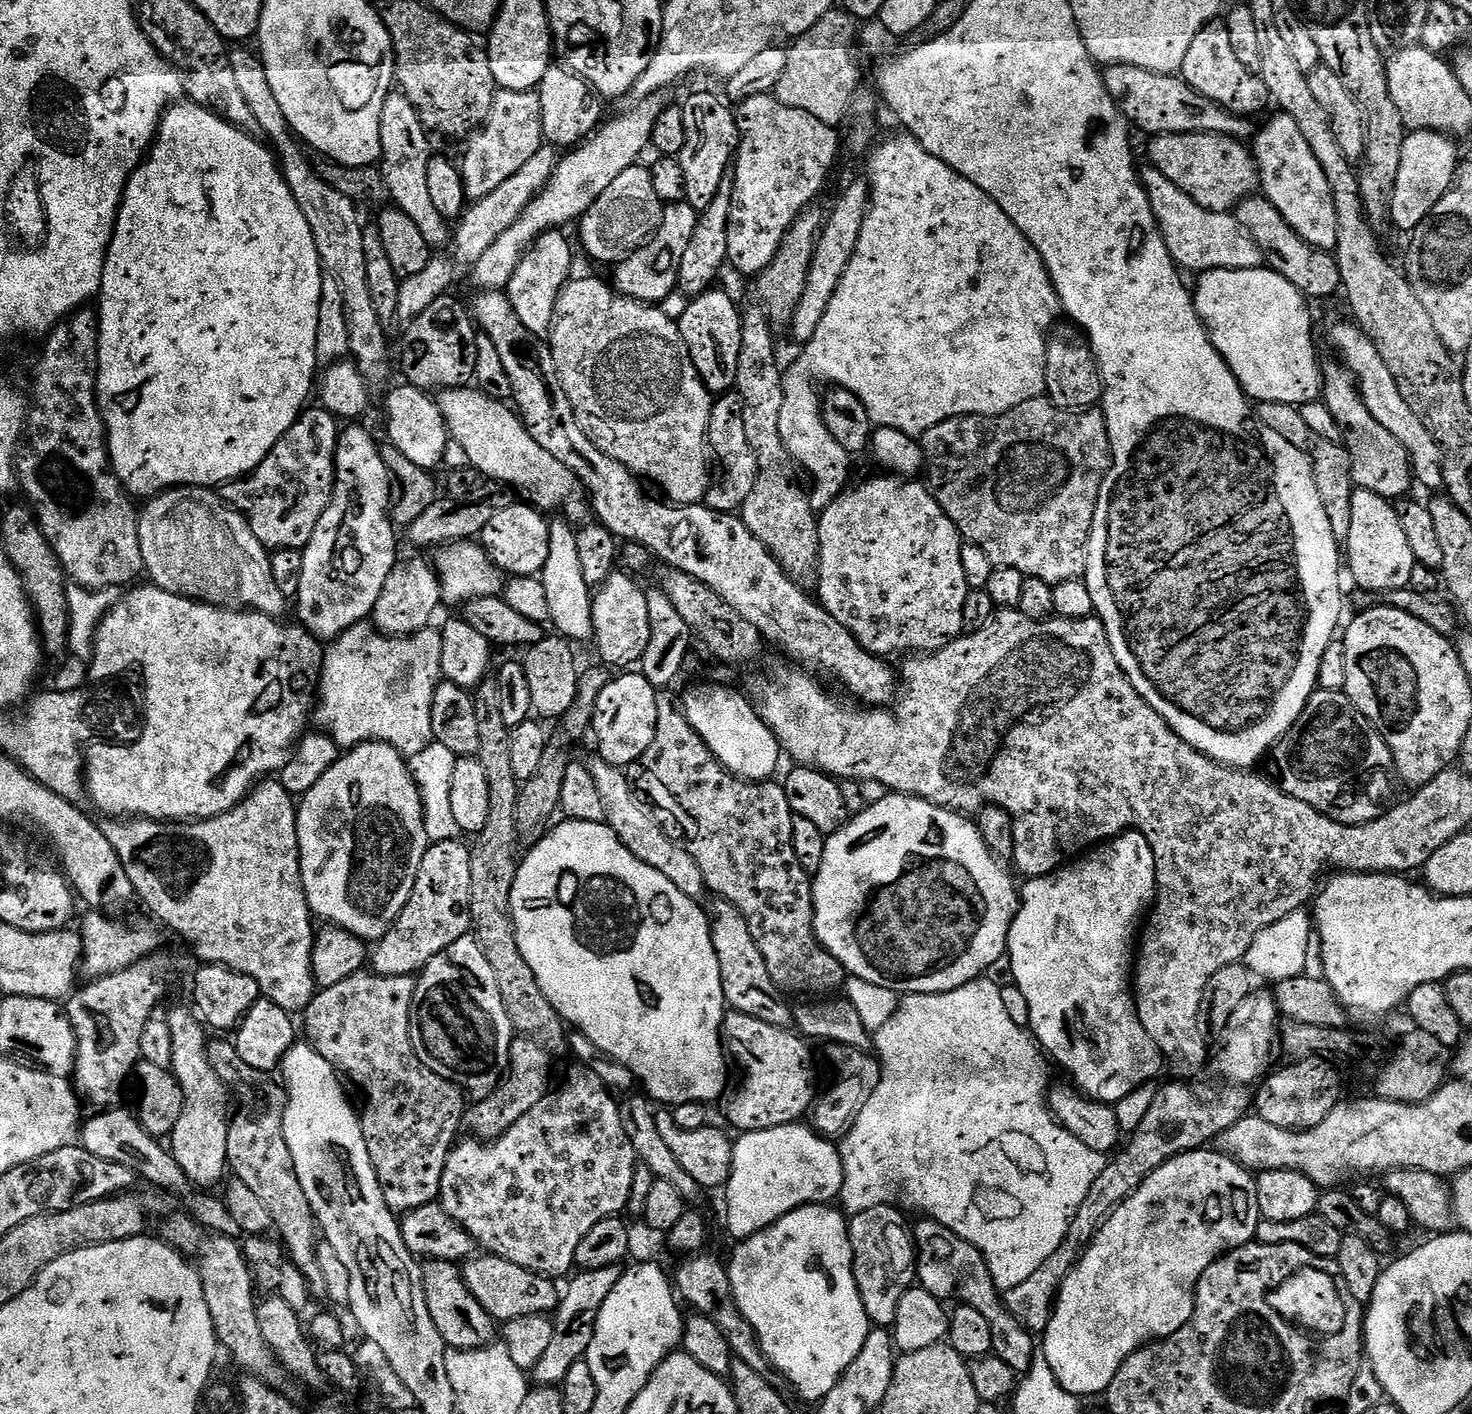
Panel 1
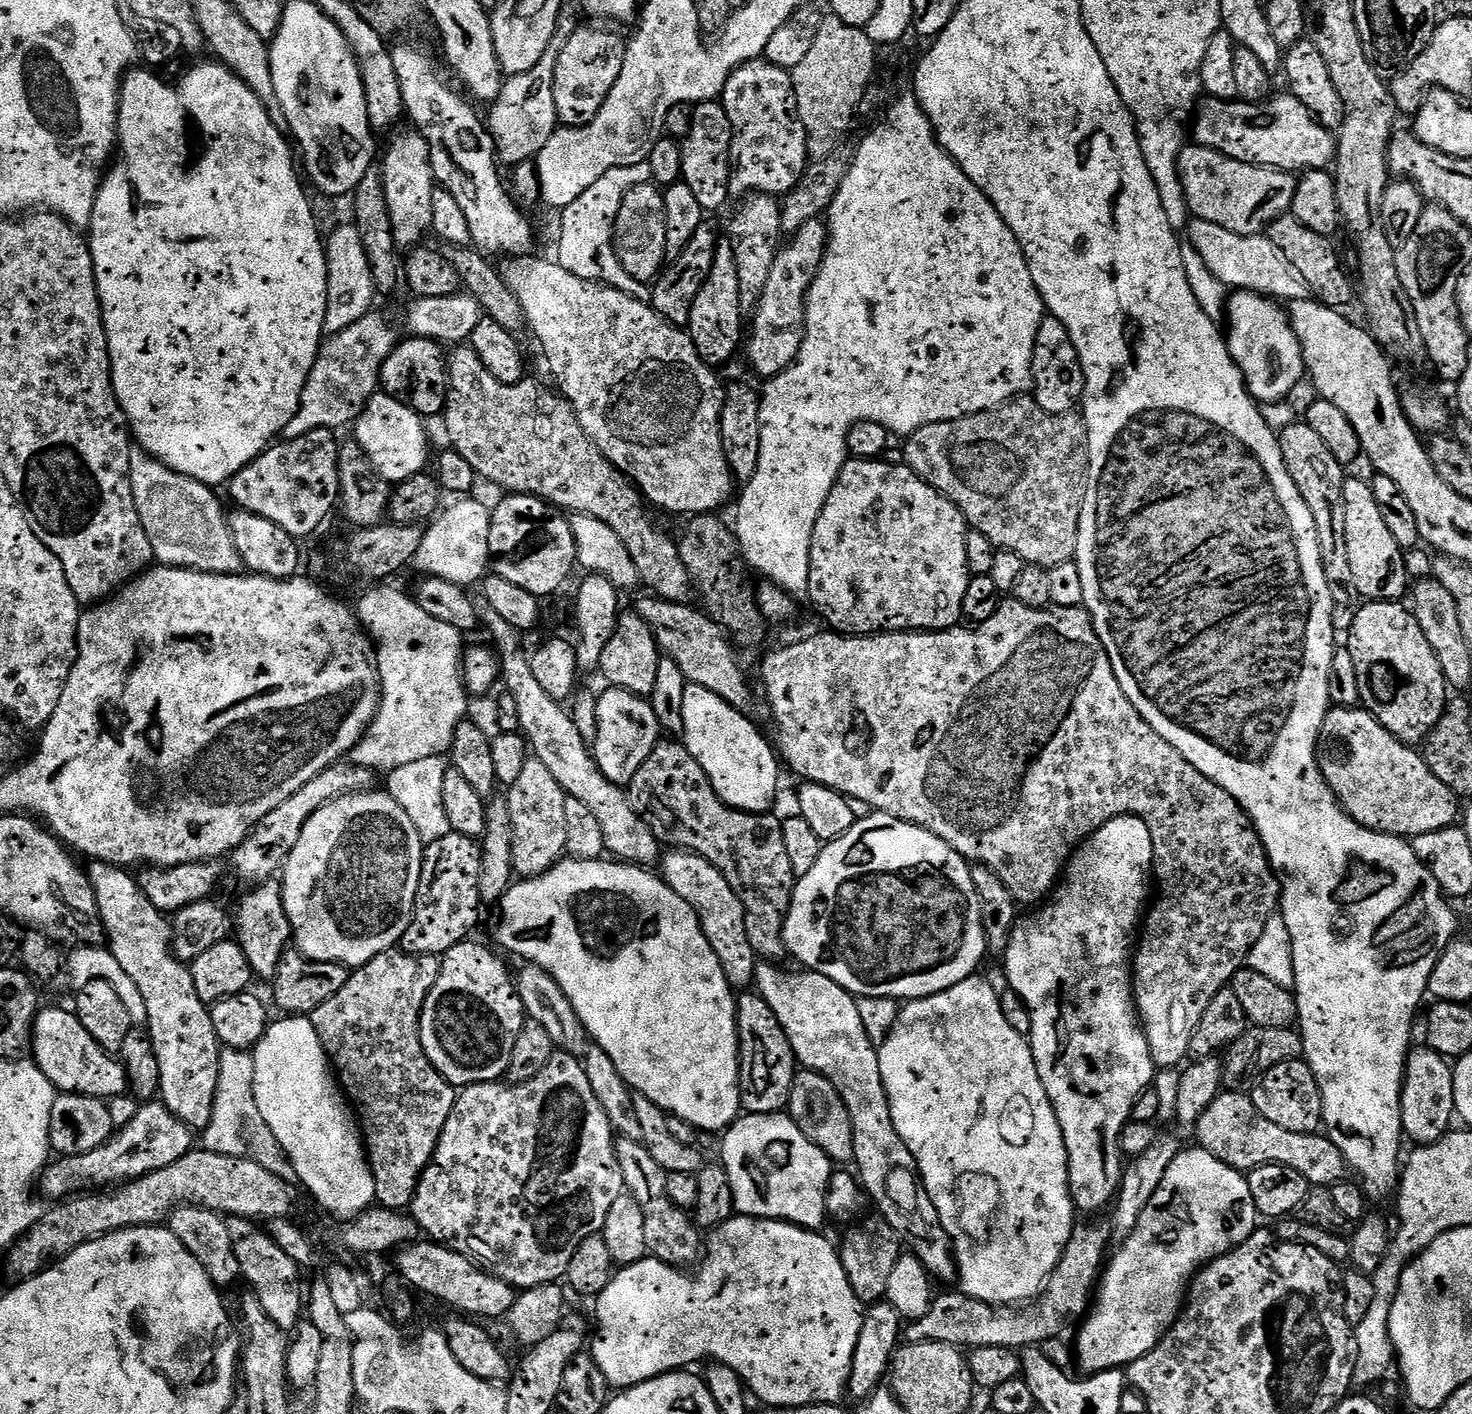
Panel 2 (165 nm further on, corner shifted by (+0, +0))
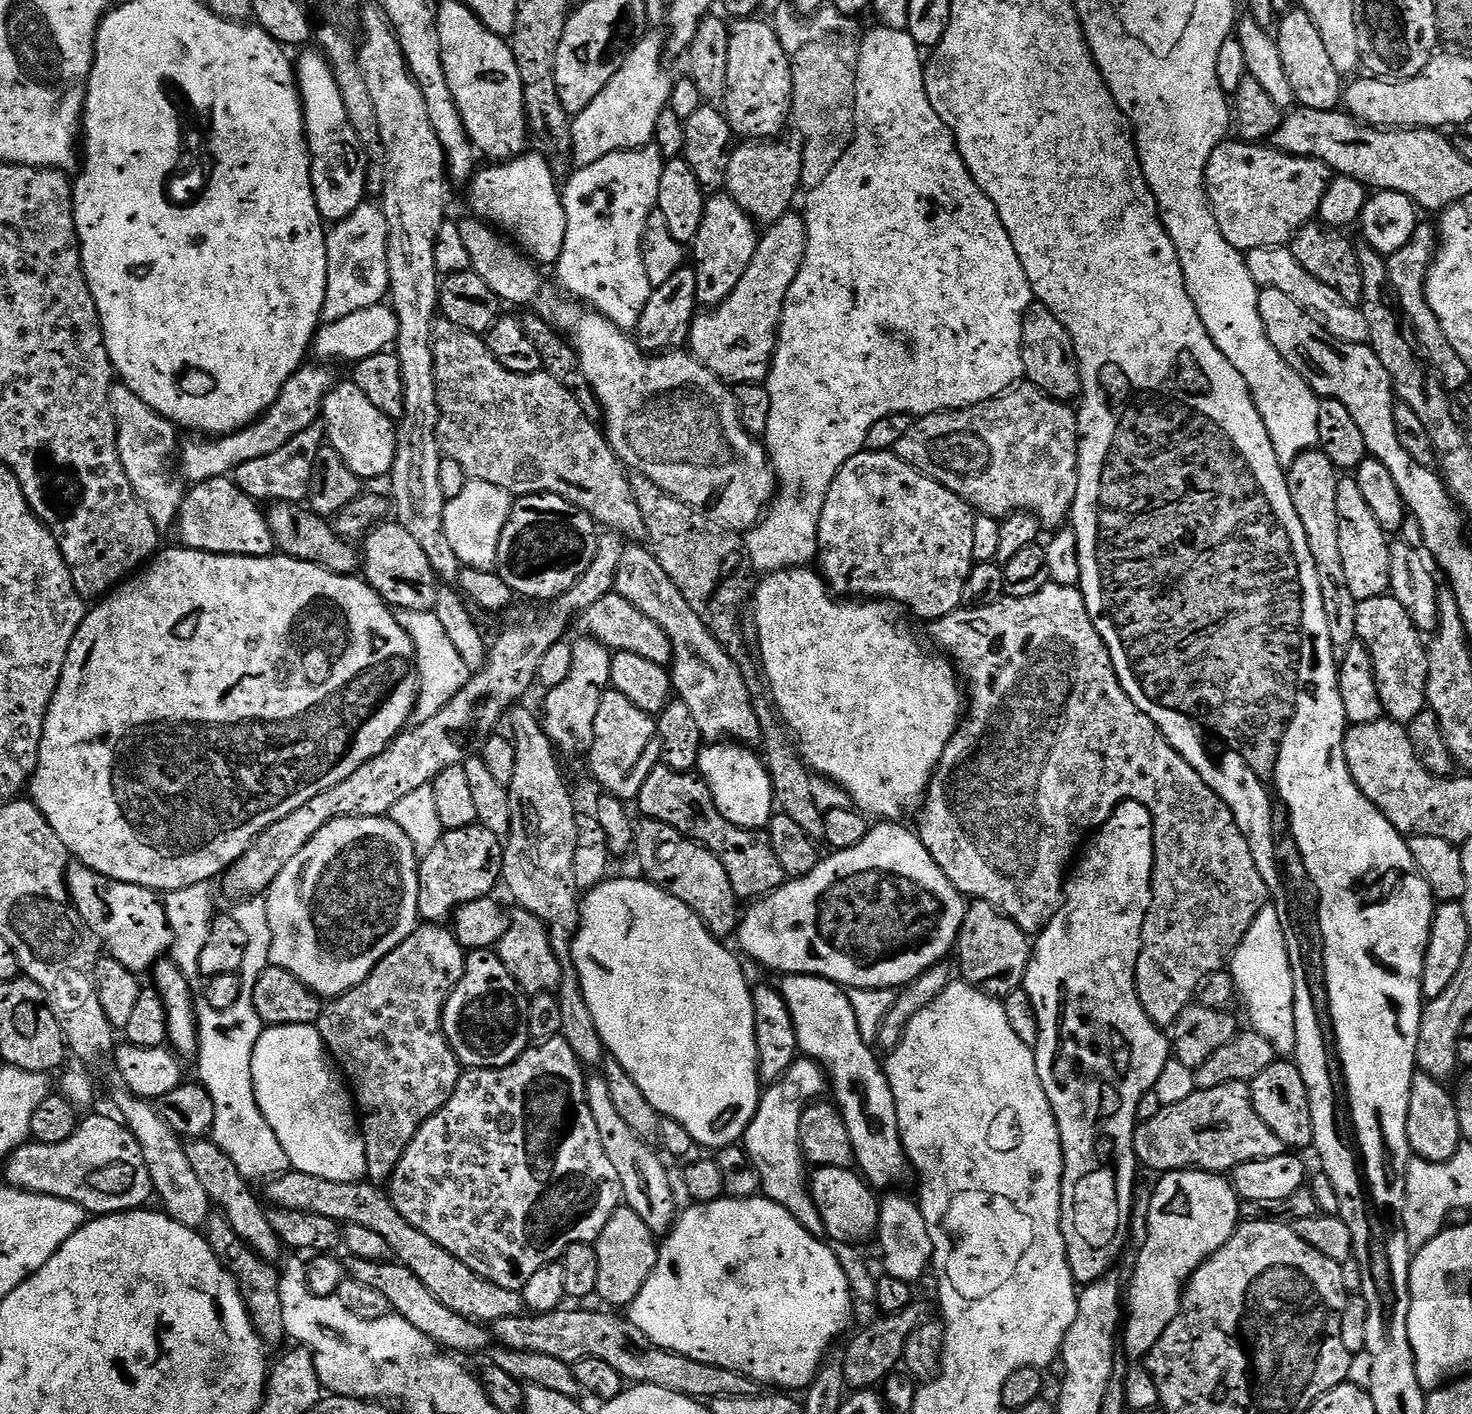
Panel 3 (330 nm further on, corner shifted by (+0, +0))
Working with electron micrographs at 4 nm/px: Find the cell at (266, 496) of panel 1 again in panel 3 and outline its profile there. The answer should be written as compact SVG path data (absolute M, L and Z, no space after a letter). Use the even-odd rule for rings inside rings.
M323 423L311 424L302 434L290 438L282 450L266 454L266 458L254 458L254 462L242 462L234 473L236 485L251 500L257 502L275 502L278 504L298 504L309 499L314 488L314 477L318 472L320 449L325 447L326 433Z

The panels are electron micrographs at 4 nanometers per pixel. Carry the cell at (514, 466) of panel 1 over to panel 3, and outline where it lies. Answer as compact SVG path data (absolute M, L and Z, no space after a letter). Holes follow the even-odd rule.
M644 546L633 548L636 549L627 553L626 562L620 563L616 571L615 595L626 598L626 602L666 630L672 643L672 690L679 700L686 702L694 722L698 722L701 737L708 742L759 745L760 723L754 696L740 673L739 663L717 642L714 634L710 634L702 618L690 610L690 602L682 598L678 586L674 586L670 574L658 566L651 551Z

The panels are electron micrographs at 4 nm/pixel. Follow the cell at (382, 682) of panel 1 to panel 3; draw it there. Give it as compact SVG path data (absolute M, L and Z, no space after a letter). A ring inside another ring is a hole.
M399 609L396 612L396 620L409 634L412 645L415 647L415 666L420 681L420 690L416 696L412 720L417 725L429 721L438 714L439 710L444 709L469 681L471 672L466 662L463 662L461 654L451 645L450 638L447 637L446 630L442 627L442 622L438 620L433 611Z

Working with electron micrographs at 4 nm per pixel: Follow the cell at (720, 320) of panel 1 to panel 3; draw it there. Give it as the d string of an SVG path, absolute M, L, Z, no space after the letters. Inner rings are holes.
M712 194L705 199L702 226L698 226L698 234L690 245L691 259L692 256L696 259L697 305L711 310L734 294L734 286L738 286L742 274L746 274L746 266L750 266L750 258L754 258L760 238L756 221L734 202L732 196Z

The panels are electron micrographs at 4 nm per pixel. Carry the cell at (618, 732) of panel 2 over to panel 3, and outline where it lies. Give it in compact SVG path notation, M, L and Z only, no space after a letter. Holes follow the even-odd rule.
M621 692L604 693L598 718L594 718L594 742L586 757L592 776L604 787L603 791L625 802L635 801L642 790L642 782L660 764L660 735L653 717L647 716L630 698Z

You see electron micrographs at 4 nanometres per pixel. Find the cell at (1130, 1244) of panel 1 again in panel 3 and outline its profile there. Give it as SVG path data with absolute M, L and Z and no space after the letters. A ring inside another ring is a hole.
M1185 1170L1165 1172L1155 1181L1150 1214L1148 1215L1148 1237L1146 1246L1140 1248L1140 1257L1136 1260L1136 1269L1126 1288L1126 1323L1122 1328L1122 1347L1132 1362L1143 1361L1148 1351L1162 1338L1166 1326L1174 1322L1180 1309L1180 1298L1184 1294L1184 1285L1193 1276L1204 1261L1209 1260L1226 1242L1230 1242L1241 1223L1240 1202L1231 1183L1223 1175L1214 1172Z

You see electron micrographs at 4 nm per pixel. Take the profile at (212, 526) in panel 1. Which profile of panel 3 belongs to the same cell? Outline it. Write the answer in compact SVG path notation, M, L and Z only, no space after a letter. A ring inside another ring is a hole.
M123 382L113 383L110 394L112 413L116 419L118 434L118 454L122 458L122 466L126 470L126 478L130 478L130 486L134 486L134 494L146 506L150 518L156 523L157 529L165 530L177 523L178 513L186 488L179 479L168 473L168 463L173 463L178 452L178 429L165 416L160 416L134 390L130 390Z

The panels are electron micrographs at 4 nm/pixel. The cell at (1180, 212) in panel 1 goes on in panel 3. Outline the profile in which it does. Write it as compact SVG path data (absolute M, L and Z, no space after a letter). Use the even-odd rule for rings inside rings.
M1291 247L1255 248L1247 252L1246 259L1250 278L1254 278L1257 288L1282 290L1282 294L1294 298L1294 302L1298 302L1298 306L1309 316L1313 316L1335 340L1341 340L1347 344L1368 344L1370 326L1366 326L1366 314L1363 307L1345 304L1340 299L1338 290L1330 290L1326 282L1318 282L1314 274L1306 274L1298 258L1294 258Z

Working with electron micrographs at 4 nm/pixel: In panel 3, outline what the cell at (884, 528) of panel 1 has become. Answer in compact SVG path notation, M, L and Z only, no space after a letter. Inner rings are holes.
M865 450L859 452L854 458L850 458L850 462L846 462L846 466L842 466L842 470L836 472L834 482L824 496L822 514L818 522L818 571L824 577L825 584L837 597L887 600L907 610L911 615L913 612L918 619L925 620L925 622L940 620L946 614L961 607L962 586L966 586L966 578L974 563L974 522L976 518L977 513L962 498L958 498L958 494L946 490L946 486L934 482L934 478L930 478L926 474L914 470L914 466L902 462L902 458L896 455L895 451L872 452Z

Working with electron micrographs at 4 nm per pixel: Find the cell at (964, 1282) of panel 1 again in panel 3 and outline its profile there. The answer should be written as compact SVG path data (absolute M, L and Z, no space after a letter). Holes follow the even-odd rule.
M784 974L779 980L778 989L796 1031L797 1049L823 1068L831 1091L832 1088L836 1091L834 1104L844 1117L855 1156L854 1164L860 1176L876 1190L892 1190L895 1184L906 1183L910 1165L900 1140L894 1094L881 1061L876 1061L877 1053L859 1033L847 991L833 980L821 976Z

